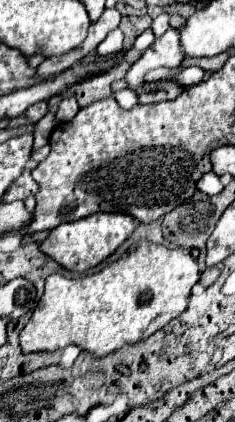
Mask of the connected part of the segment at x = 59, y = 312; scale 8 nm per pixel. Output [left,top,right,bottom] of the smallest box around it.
[20,242,198,356]

